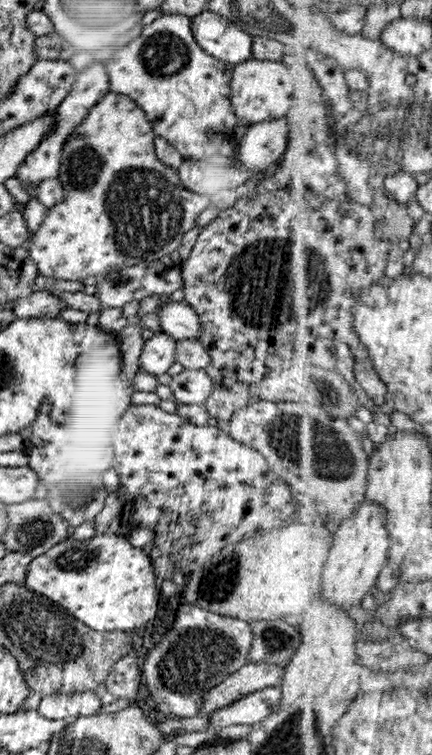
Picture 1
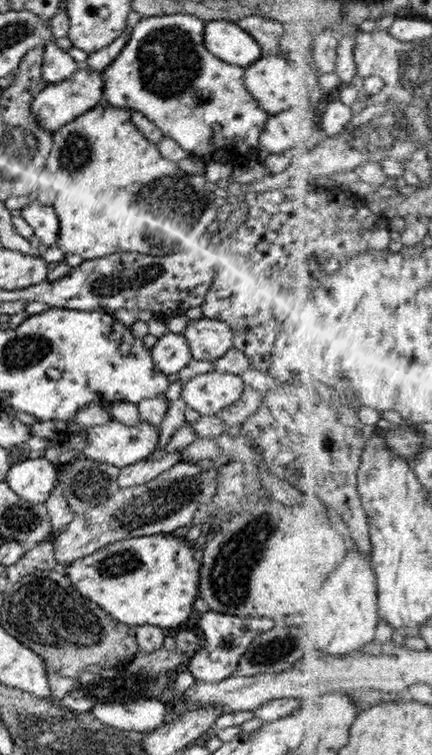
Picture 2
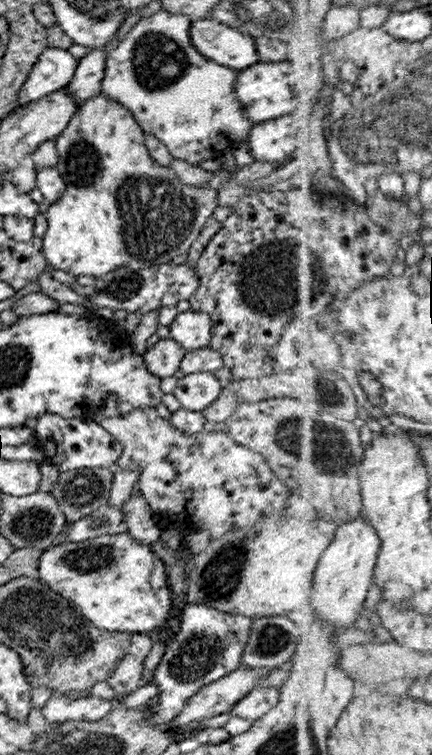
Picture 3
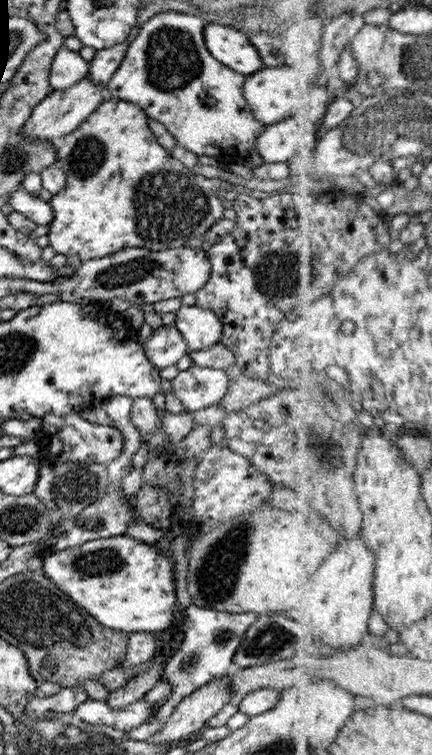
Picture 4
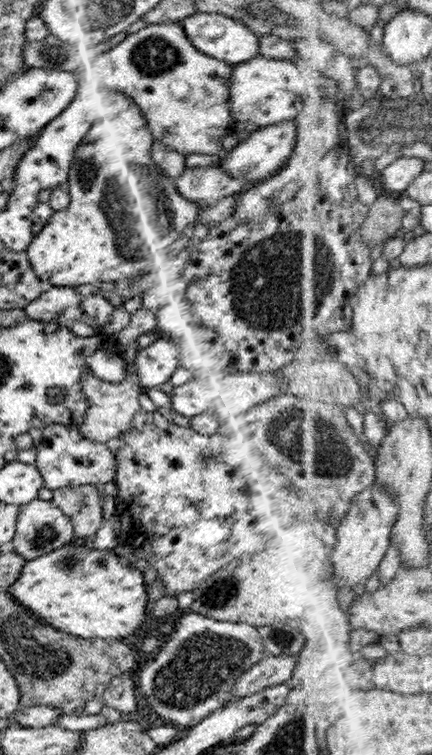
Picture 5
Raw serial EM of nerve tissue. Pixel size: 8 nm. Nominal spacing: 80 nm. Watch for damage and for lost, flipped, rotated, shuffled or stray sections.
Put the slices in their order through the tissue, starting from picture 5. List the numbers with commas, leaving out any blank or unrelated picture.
5, 1, 3, 4, 2

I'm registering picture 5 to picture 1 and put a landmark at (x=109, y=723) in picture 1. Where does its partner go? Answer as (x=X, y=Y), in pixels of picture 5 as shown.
(x=107, y=733)

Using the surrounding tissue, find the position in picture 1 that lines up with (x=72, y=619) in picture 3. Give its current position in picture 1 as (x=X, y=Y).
(x=71, y=619)

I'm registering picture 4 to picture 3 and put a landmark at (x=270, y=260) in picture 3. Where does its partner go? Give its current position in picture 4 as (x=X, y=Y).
(x=273, y=262)

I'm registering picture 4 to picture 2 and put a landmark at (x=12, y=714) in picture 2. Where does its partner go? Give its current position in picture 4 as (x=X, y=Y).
(x=2, y=712)

